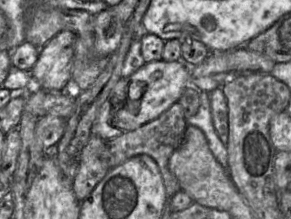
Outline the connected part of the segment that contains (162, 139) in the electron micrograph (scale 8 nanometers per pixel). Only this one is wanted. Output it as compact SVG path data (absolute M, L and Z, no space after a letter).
M177 102L155 120L134 131L127 132L117 138L107 141L105 146L105 162L109 169L113 169L132 157L142 154L150 156L159 167L166 194L169 199L171 199L181 190L181 187L177 178L169 170L169 160L183 142L187 126L188 123L184 116L183 108L179 102Z

